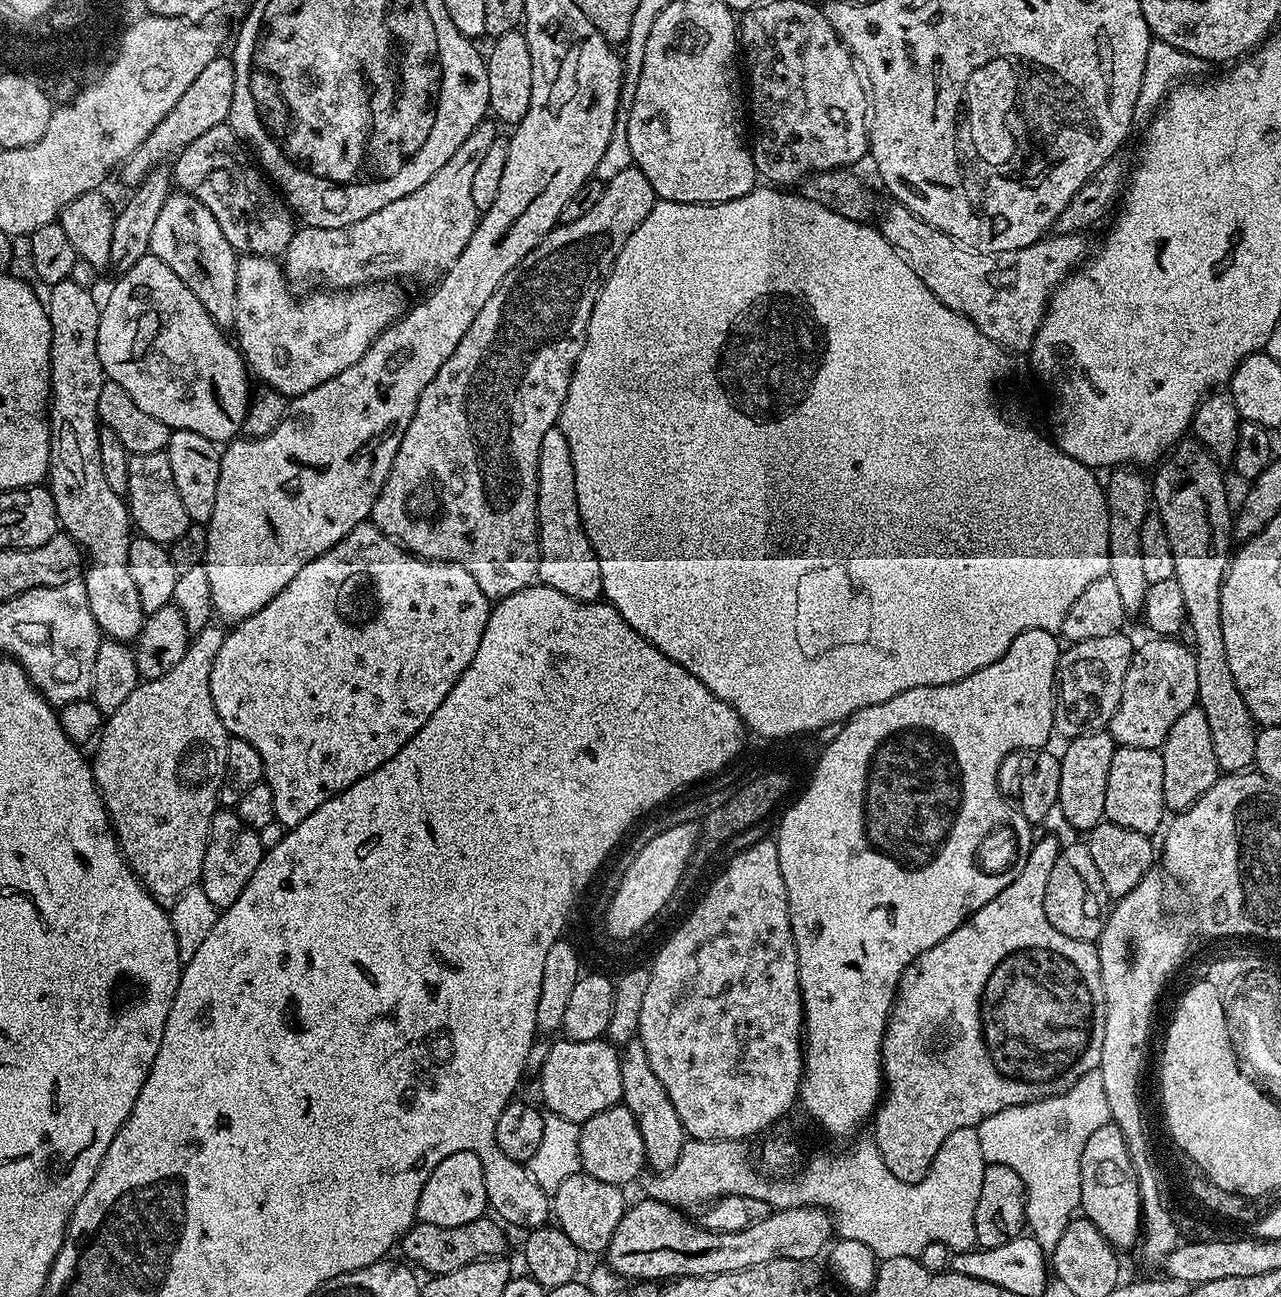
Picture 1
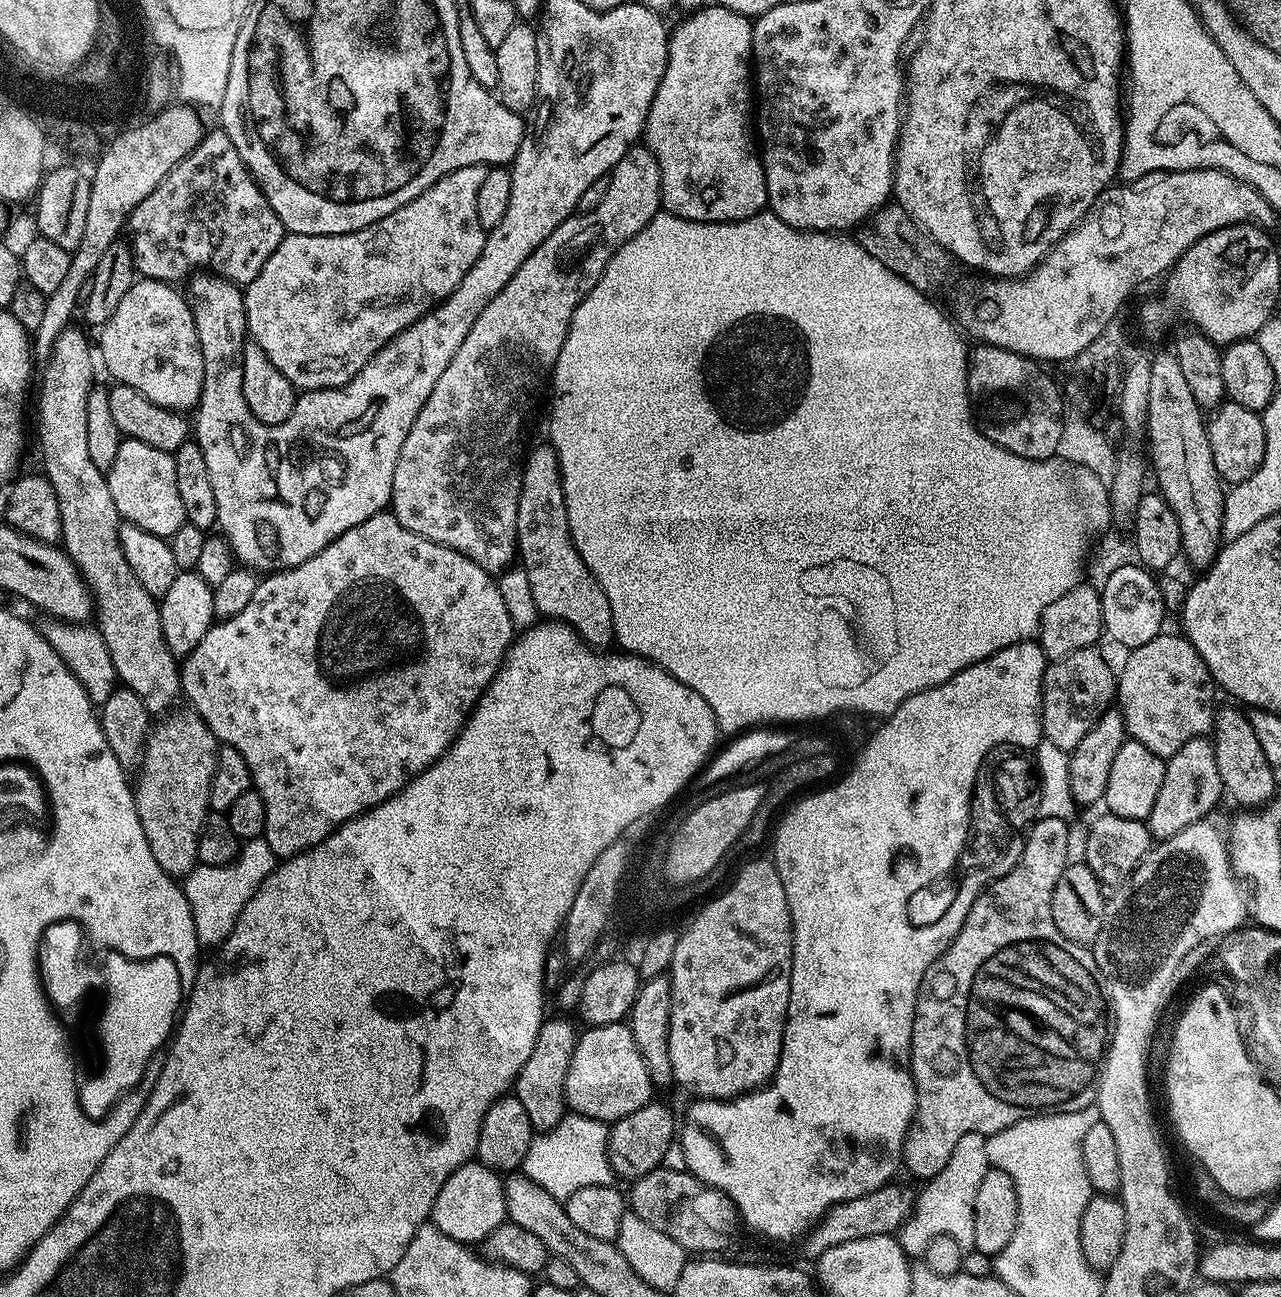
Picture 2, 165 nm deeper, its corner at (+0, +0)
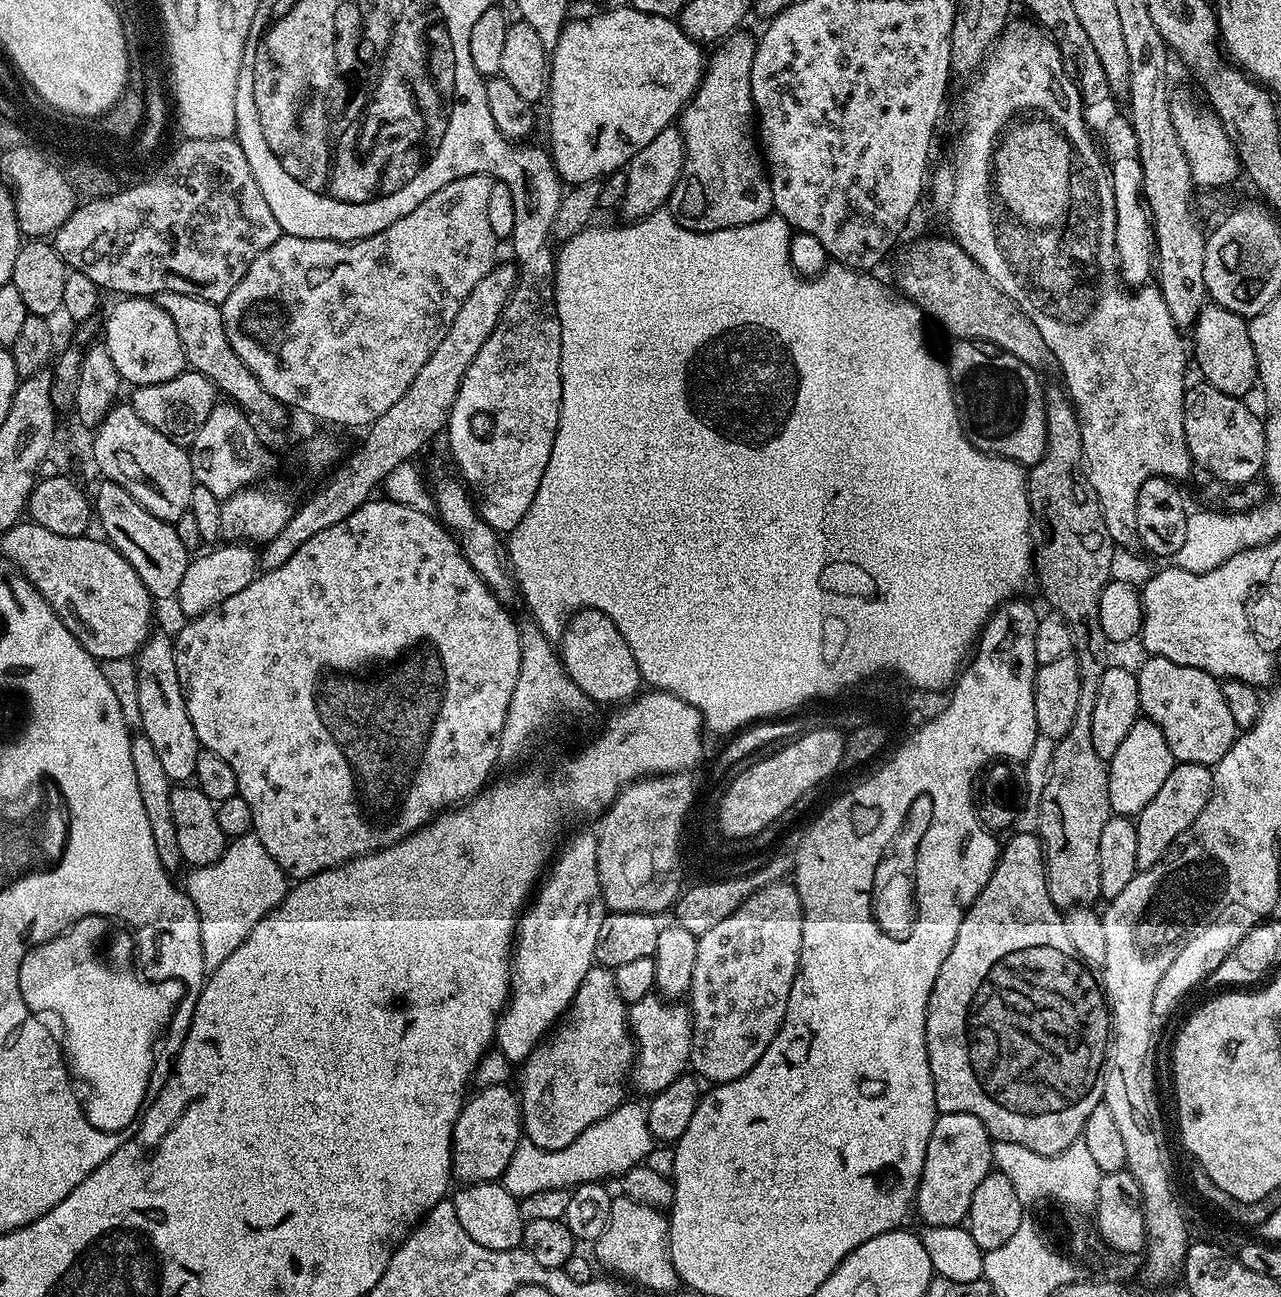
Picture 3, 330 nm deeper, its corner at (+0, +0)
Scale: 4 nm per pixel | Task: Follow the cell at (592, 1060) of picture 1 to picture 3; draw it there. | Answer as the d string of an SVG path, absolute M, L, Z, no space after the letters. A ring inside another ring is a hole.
M659 994L627 1005L628 1026L638 1045L638 1059L630 1073L640 1092L655 1094L689 1071L692 1059L692 1013L684 1002L665 1000Z

